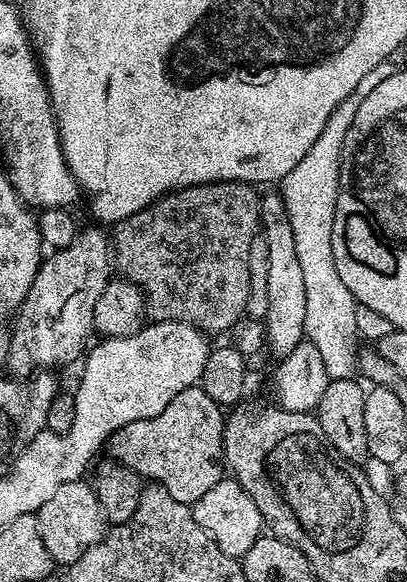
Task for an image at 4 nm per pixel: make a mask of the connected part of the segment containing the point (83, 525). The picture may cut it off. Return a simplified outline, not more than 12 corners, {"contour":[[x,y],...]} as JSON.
{"contour":[[61,485],[35,520],[55,565],[109,527],[94,486]]}

